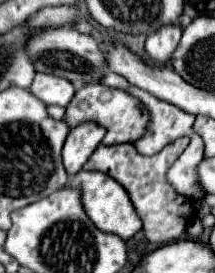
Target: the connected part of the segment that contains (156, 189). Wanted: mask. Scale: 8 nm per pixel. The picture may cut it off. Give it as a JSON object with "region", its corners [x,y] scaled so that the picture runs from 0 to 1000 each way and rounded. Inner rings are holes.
{"region":[[[870,498],[833,502],[823,516],[795,516],[740,568],[721,575],[665,575],[637,560],[628,531],[572,524],[572,531],[460,531],[442,560],[414,575],[414,590],[386,604],[386,619],[433,619],[498,634],[507,648],[544,656],[600,707],[656,810],[674,868],[712,890],[795,890],[823,883],[870,824],[870,802],[898,788],[898,751],[870,722],[833,714],[767,656],[767,634],[823,579],[860,553],[884,509]]]}

